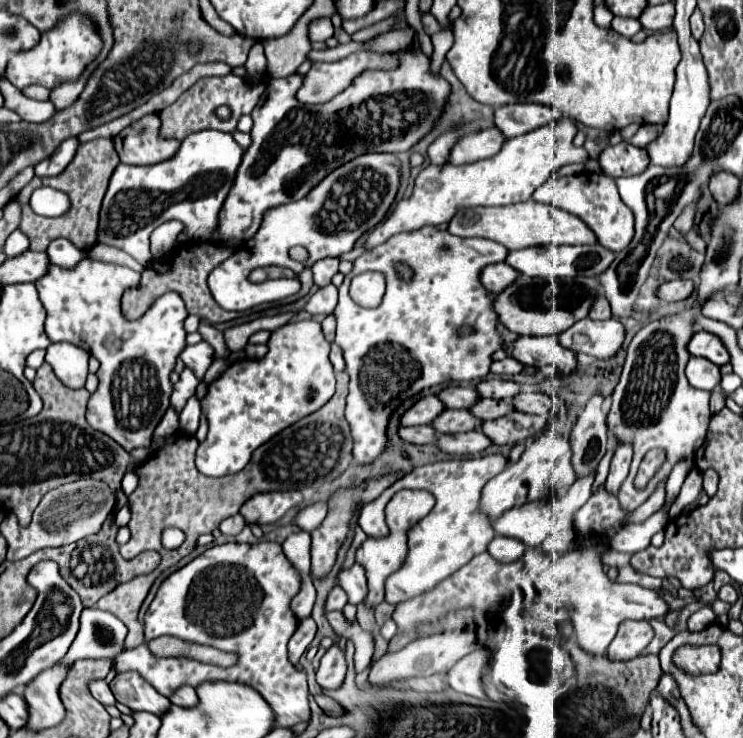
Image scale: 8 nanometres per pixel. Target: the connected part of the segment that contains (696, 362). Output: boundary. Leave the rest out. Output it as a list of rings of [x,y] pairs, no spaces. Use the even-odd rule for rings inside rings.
[[[691,356],[685,374],[687,374],[691,386],[693,386],[693,388],[699,388],[699,390],[709,390],[709,392],[711,392],[711,390],[713,390],[715,386],[719,386],[719,382],[721,382],[719,366],[715,366],[715,364],[709,362],[707,358]]]

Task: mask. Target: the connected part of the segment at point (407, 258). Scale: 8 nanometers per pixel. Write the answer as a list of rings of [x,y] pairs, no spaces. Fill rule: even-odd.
[[[424,226],[413,232],[392,236],[385,243],[369,250],[367,258],[357,258],[353,270],[345,276],[339,286],[339,304],[333,312],[337,316],[337,344],[343,348],[343,358],[349,374],[349,396],[345,418],[351,426],[351,436],[355,440],[353,456],[355,462],[365,466],[375,462],[387,450],[387,426],[397,408],[389,408],[391,402],[403,402],[423,392],[425,388],[447,384],[447,382],[479,382],[489,374],[491,356],[495,350],[503,348],[503,336],[497,330],[499,316],[493,310],[493,298],[489,290],[481,284],[481,272],[489,264],[505,262],[509,250],[499,242],[485,238],[459,238],[451,236],[447,230],[435,226]],[[395,260],[405,262],[413,268],[415,276],[409,284],[403,284],[395,276]],[[361,272],[381,272],[387,280],[387,292],[379,308],[367,310],[357,306],[349,298],[349,282]],[[461,326],[469,326],[471,334],[459,334]]]

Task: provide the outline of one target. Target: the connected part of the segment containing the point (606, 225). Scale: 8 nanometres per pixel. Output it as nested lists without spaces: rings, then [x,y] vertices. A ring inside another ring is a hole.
[[[581,172],[581,174],[573,174],[573,176],[549,178],[541,188],[535,190],[533,200],[553,204],[561,210],[567,210],[567,212],[579,216],[597,234],[599,244],[605,246],[607,250],[621,252],[633,240],[635,218],[633,218],[633,212],[621,200],[613,178],[593,174],[593,172]]]

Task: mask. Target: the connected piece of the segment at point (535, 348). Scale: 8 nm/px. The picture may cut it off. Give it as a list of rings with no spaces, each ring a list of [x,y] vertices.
[[[521,336],[511,346],[511,356],[535,368],[549,364],[559,374],[573,374],[577,370],[575,352],[563,348],[555,336]]]

